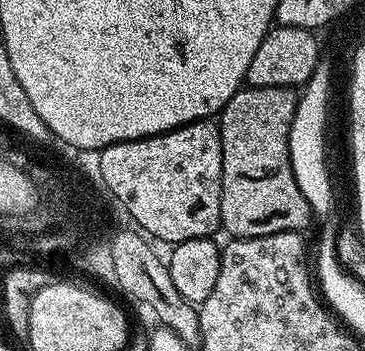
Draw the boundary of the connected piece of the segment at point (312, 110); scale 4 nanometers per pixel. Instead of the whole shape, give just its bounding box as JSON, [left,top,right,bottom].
[289,66,335,213]

